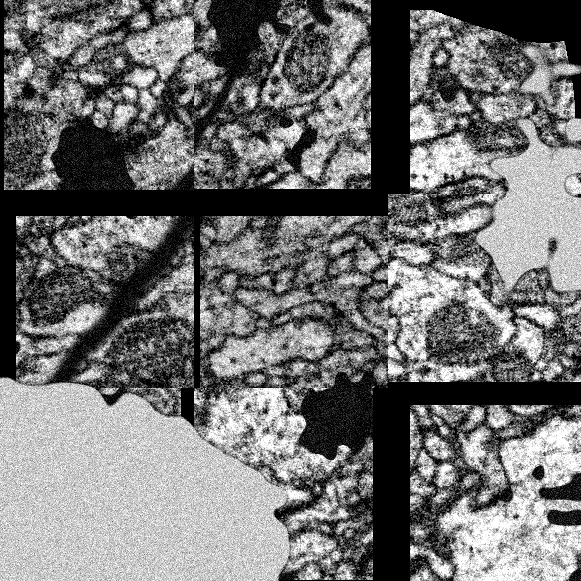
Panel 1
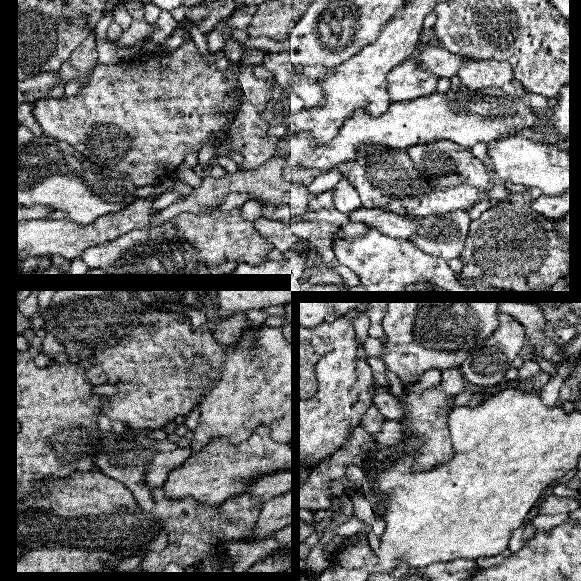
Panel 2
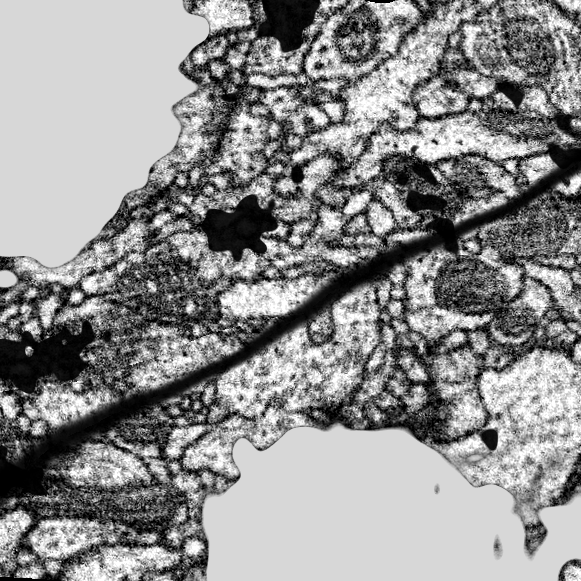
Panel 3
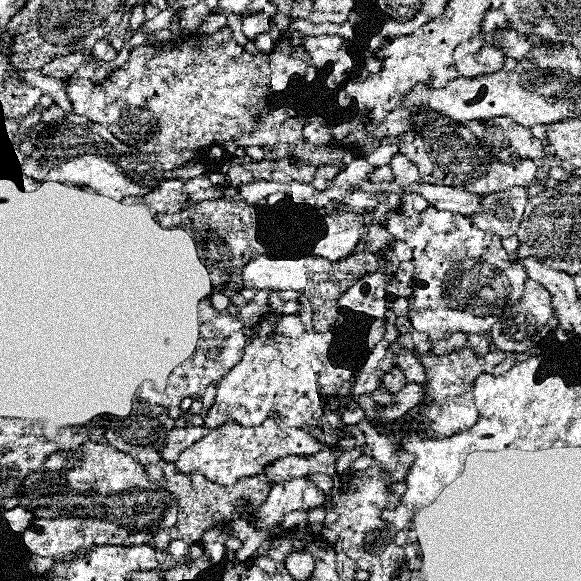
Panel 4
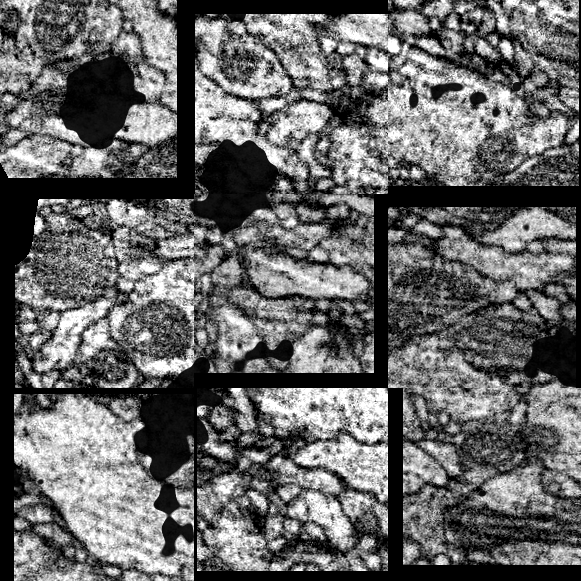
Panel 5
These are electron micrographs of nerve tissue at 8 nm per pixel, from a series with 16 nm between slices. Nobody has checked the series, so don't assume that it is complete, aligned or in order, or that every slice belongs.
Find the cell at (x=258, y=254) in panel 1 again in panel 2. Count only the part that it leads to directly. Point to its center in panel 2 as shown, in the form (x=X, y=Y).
(x=465, y=116)

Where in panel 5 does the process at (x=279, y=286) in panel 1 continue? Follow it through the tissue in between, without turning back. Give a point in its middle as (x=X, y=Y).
(x=286, y=213)

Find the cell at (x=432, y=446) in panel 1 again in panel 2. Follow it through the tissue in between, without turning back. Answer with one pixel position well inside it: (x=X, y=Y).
(x=392, y=408)

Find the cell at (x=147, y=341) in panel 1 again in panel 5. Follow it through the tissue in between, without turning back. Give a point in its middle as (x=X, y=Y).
(x=415, y=294)

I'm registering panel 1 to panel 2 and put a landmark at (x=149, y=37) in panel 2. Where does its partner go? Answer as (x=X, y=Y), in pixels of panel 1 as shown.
(x=134, y=119)

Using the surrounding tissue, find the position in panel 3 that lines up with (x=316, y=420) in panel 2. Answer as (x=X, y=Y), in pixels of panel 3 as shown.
(x=333, y=363)

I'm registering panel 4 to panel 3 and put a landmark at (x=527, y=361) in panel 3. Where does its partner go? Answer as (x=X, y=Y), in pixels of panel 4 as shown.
(x=525, y=369)

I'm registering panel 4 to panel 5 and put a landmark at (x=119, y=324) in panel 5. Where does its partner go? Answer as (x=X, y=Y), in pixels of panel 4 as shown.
(x=513, y=282)

